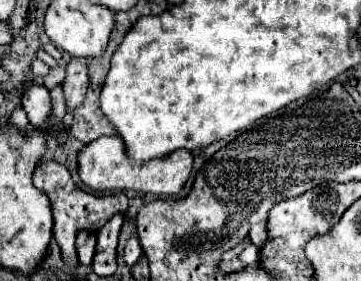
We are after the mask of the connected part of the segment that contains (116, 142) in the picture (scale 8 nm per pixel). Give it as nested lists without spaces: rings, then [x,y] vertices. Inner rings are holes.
[[[118,135],[98,137],[94,143],[88,143],[78,153],[78,175],[94,191],[132,189],[138,193],[152,193],[152,195],[176,195],[188,181],[192,165],[194,165],[192,151],[174,151],[166,159],[154,159],[146,163],[128,159],[122,139]]]

